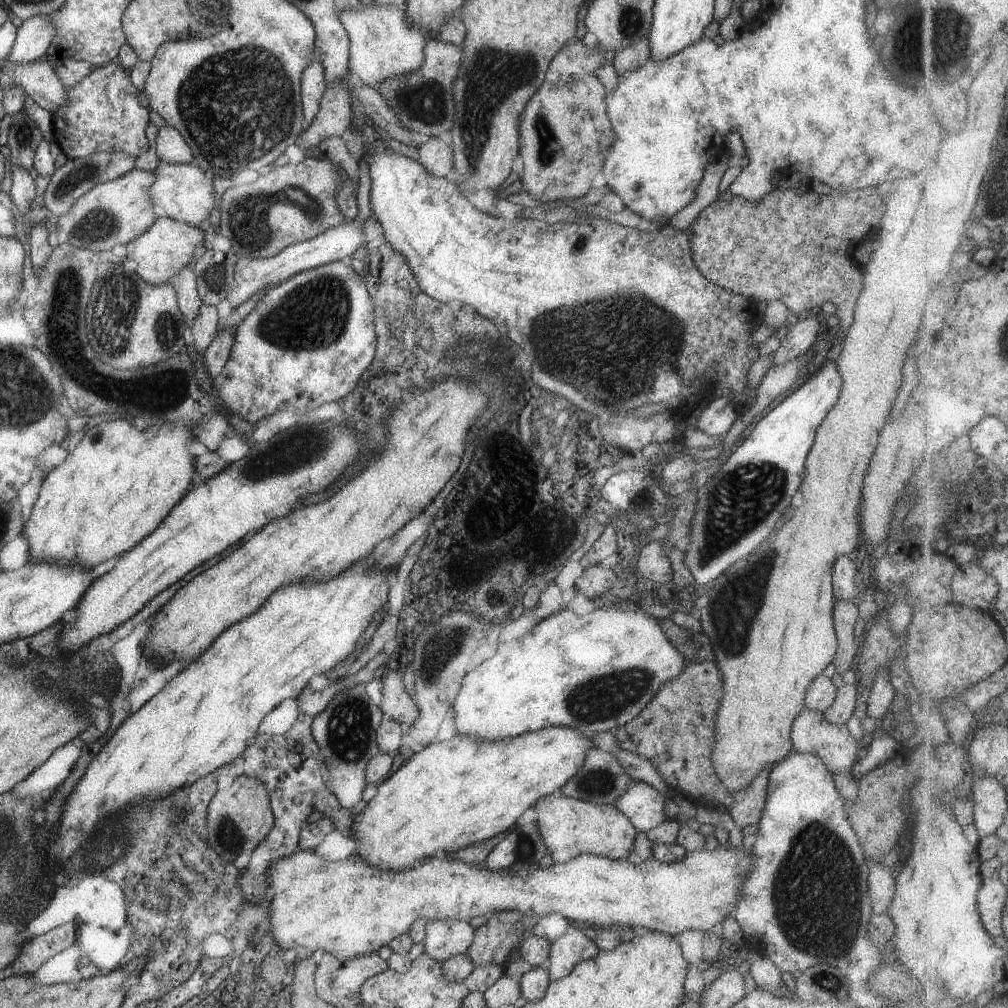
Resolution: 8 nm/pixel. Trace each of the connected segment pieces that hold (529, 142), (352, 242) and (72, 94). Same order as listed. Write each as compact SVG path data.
M583 42L569 43L557 50L547 68L543 83L527 102L519 120L519 154L523 159L522 191L540 204L551 206L557 199L579 200L591 189L591 180L601 171L605 150L613 140L609 118L605 110L605 89L595 70L603 62L604 50L587 47Z
M373 215L367 217L367 219L361 222L355 221L355 219L356 218L354 217L343 220L341 224L327 228L325 232L317 234L317 236L310 240L305 240L301 243L293 243L273 257L265 259L239 257L237 262L235 262L234 272L234 280L237 286L225 296L227 304L229 304L233 310L259 292L259 290L265 290L267 284L280 284L283 280L289 278L289 276L303 270L317 267L318 265L323 265L332 261L347 261L348 256L351 256L351 254L358 250L358 248L364 246L365 225L367 222L377 222L377 218L374 218Z
M109 63L92 69L73 88L65 87L67 106L57 108L51 116L52 141L67 159L85 158L93 152L125 152L135 159L147 151L145 128L149 124L149 111L139 104L128 77L128 71Z

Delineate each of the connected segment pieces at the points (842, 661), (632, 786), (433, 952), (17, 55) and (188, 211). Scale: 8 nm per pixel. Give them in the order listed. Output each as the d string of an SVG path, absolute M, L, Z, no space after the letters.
M834 600L832 622L836 637L836 650L831 664L835 673L842 675L850 669L855 654L853 644L853 626L857 622L857 606L851 601Z
M631 779L627 790L612 806L615 806L638 832L646 833L667 820L663 814L664 799L664 796L649 788L647 784Z
M433 920L425 925L423 952L431 960L443 963L450 957L466 953L474 930L468 922Z
M33 16L17 28L13 45L5 60L13 64L29 64L49 56L49 42L53 38L53 24L48 16Z
M158 161L151 174L153 174L153 184L147 190L147 196L154 212L191 226L209 217L211 209L216 205L213 200L214 186L205 178L202 169L193 167L189 163L166 164Z

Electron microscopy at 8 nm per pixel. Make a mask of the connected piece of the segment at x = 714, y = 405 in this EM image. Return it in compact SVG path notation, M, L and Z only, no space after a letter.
M721 396L701 410L695 428L711 438L719 439L727 434L738 415L734 402L728 396Z

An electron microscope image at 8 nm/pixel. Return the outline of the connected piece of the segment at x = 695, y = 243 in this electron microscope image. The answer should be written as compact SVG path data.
M868 187L849 192L831 191L831 194L817 196L807 188L799 190L769 190L757 204L745 202L745 198L733 196L731 200L715 200L707 208L703 208L694 219L691 230L691 254L697 270L713 284L725 288L733 294L751 298L753 303L783 302L789 313L800 317L824 301L831 301L845 318L841 324L841 340L847 334L853 322L853 310L857 296L861 291L862 272L848 255L854 242L868 239L879 224L879 218L885 214L885 206L881 202L875 187Z

